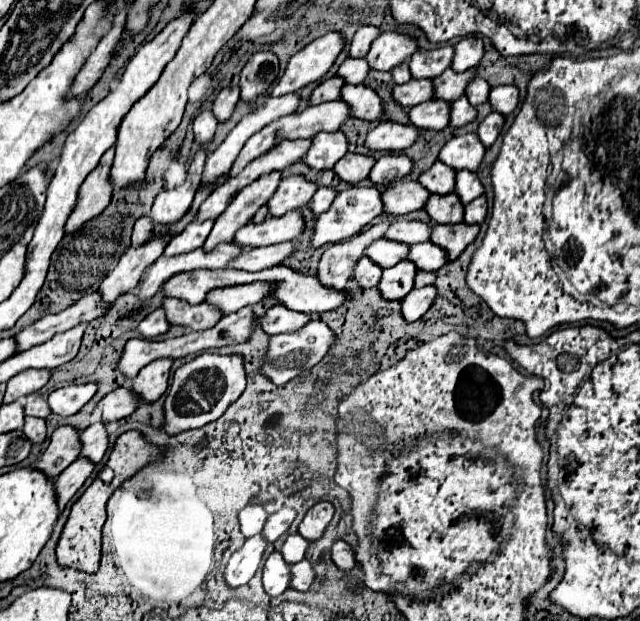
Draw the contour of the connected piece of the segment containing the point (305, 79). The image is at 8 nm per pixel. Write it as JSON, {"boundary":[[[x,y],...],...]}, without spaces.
{"boundary":[[[330,31],[324,37],[314,39],[300,53],[296,53],[280,77],[280,81],[270,89],[270,95],[286,95],[302,89],[308,83],[322,79],[334,65],[336,57],[344,49],[346,39],[340,31]]]}

